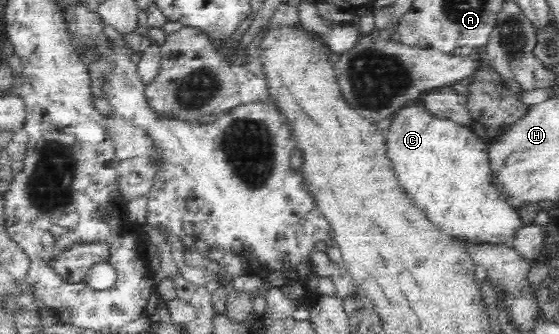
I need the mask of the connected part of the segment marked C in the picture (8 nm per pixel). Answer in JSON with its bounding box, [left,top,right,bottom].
[386,102,523,245]

